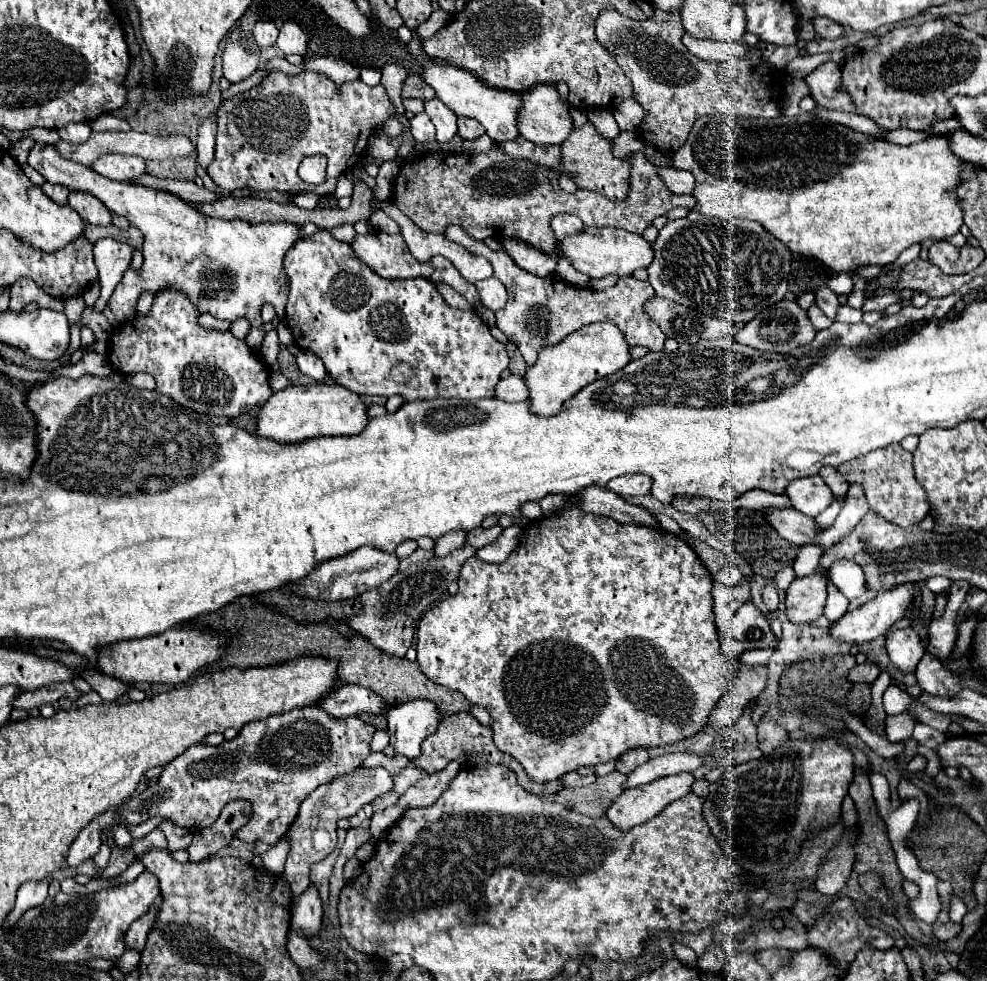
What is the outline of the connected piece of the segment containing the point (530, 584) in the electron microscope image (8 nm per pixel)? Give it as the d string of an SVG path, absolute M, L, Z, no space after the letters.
M572 503L570 507L566 509L560 509L556 513L556 517L540 517L540 519L534 519L530 521L524 531L522 531L522 537L520 537L520 545L510 553L510 557L504 561L504 563L486 563L478 557L472 557L470 561L466 561L466 565L462 567L460 571L460 591L444 601L440 601L436 607L432 607L420 621L418 625L418 665L422 669L422 673L438 683L438 685L444 685L452 691L458 691L462 693L472 705L480 705L484 707L490 715L492 715L492 731L494 731L494 743L496 747L502 751L502 753L508 753L512 755L526 771L526 775L536 781L536 783L546 783L546 781L554 781L558 777L562 777L564 773L568 771L576 771L578 767L582 765L600 765L600 763L606 763L606 761L612 761L616 759L620 753L628 751L628 749L634 749L634 747L660 747L660 745L670 745L670 743L676 743L680 739L686 739L686 737L692 737L696 735L698 731L704 729L704 725L708 723L708 715L710 715L710 709L714 709L718 697L722 697L722 693L726 693L726 689L730 687L730 681L732 681L732 669L730 669L730 661L720 653L720 643L718 643L718 637L716 637L716 627L714 627L714 613L712 613L712 597L710 597L710 589L712 589L712 575L710 571L702 565L702 561L698 559L696 551L684 541L680 539L678 535L674 533L664 533L664 531L658 531L654 527L644 527L644 525L622 525L614 519L606 519L606 517L598 517L598 515L592 515L592 513L582 513L582 509L578 509L576 503Z

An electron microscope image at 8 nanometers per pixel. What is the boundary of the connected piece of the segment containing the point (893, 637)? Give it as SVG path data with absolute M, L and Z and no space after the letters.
M912 627L900 629L900 631L888 631L886 647L888 647L890 659L904 673L912 673L914 667L918 665L918 661L922 659L924 651L926 651L922 639L918 637L918 633Z

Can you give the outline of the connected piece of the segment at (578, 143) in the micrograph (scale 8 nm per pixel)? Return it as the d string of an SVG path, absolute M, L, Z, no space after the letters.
M586 123L580 129L574 129L566 141L560 145L562 161L558 165L558 173L568 173L574 177L578 187L594 189L610 199L624 199L628 193L628 177L630 177L630 165L626 159L616 159L612 155L612 141L606 141L604 137L598 137L598 131Z

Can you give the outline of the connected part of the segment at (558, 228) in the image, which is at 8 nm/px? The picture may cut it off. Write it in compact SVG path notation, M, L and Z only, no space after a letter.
M556 215L550 219L550 227L552 227L556 239L562 239L562 237L568 237L568 235L582 231L584 225L576 215Z

